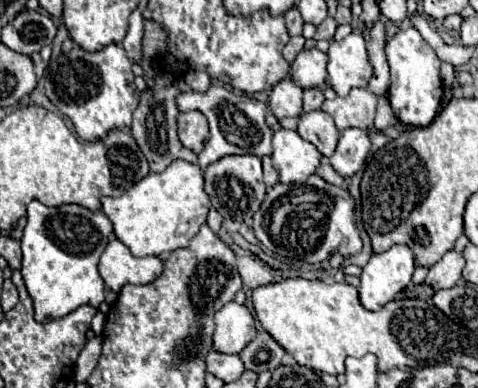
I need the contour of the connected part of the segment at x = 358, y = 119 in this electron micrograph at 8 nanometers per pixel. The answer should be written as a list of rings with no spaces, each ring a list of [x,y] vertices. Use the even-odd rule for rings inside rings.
[[[352,88],[344,98],[338,96],[334,100],[326,100],[322,104],[322,110],[334,118],[340,132],[346,128],[370,130],[374,126],[376,100],[378,96],[374,96],[370,90]]]

